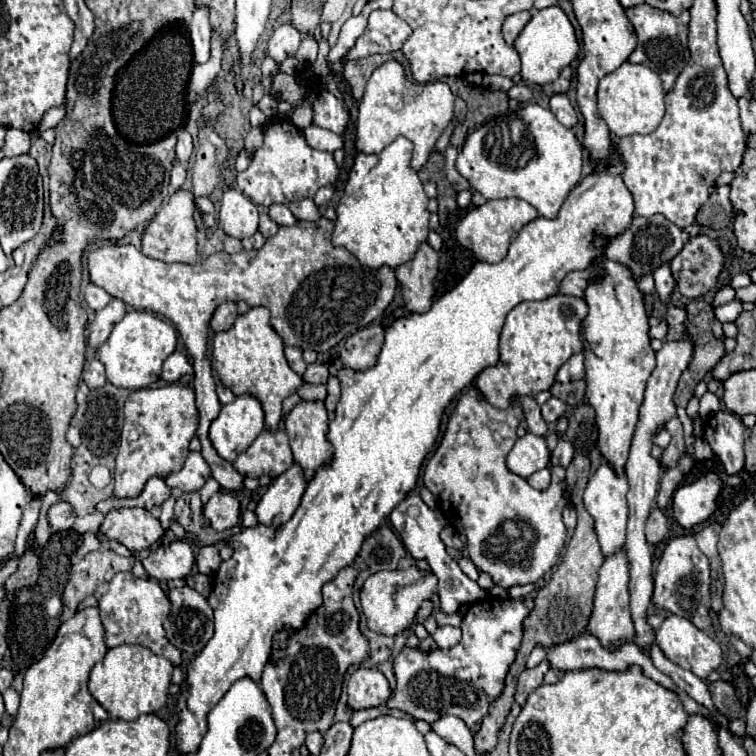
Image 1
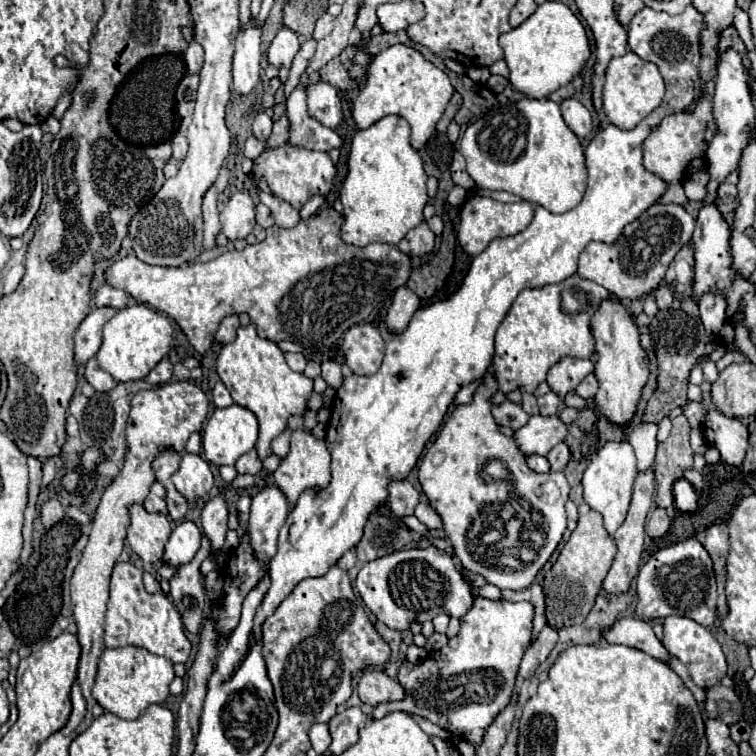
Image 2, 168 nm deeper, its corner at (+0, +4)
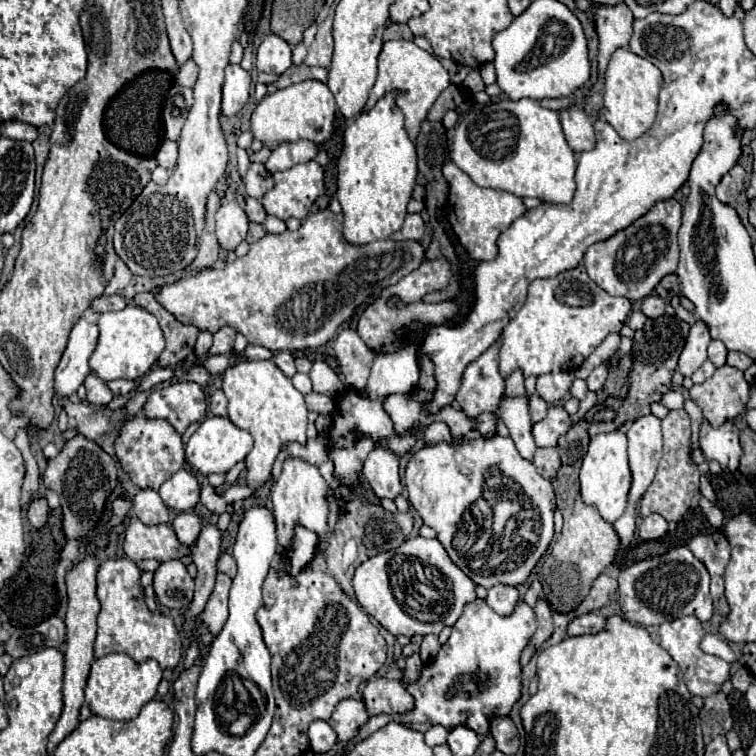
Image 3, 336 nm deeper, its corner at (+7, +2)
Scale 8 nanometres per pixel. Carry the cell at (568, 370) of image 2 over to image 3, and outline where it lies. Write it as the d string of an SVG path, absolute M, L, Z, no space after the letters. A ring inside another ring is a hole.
M561 371L561 373L547 373L537 379L537 393L541 399L545 399L549 405L565 399L565 395L571 389L575 375L571 371Z

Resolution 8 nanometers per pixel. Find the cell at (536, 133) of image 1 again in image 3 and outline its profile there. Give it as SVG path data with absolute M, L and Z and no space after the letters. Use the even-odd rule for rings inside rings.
M499 99L481 109L471 109L455 129L453 155L451 161L471 177L471 181L479 187L493 187L509 191L517 197L537 197L547 203L569 203L573 199L575 189L575 153L569 149L565 135L561 131L559 115L551 109L539 105L533 99Z

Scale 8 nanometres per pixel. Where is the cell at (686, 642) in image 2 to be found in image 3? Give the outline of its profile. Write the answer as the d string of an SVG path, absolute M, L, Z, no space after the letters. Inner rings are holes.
M687 615L687 617L681 617L681 619L675 619L675 621L667 621L659 627L659 645L677 661L677 665L681 667L681 673L683 673L683 681L687 685L687 689L693 693L693 695L699 695L699 697L709 697L713 693L719 693L721 691L721 685L729 679L729 673L731 673L731 667L729 663L725 663L723 659L715 657L715 655L707 655L701 651L699 643L701 639L705 637L705 629L701 625L701 621L693 615Z

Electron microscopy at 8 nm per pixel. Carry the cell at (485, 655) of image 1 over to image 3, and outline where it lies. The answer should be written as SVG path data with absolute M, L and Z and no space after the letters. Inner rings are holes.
M475 599L473 603L465 605L463 615L455 623L449 641L439 649L435 661L423 667L417 683L405 685L407 691L415 697L415 709L405 715L371 717L359 729L359 735L345 745L345 753L349 753L359 741L367 739L391 721L419 733L425 733L435 723L443 725L445 729L469 725L479 737L483 737L489 731L489 713L505 717L509 715L515 701L521 697L519 659L535 629L537 617L525 601L519 601L515 613L509 617L497 615L483 599Z

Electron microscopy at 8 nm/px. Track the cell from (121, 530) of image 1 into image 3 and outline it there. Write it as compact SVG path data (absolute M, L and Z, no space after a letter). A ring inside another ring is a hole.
M137 517L125 529L125 555L135 563L143 559L157 559L157 561L171 561L183 559L191 555L191 547L183 545L171 525L155 525L149 527L141 523Z

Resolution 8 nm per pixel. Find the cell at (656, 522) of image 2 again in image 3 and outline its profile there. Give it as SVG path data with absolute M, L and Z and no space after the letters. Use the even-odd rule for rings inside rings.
M649 515L639 525L639 535L645 541L657 541L667 535L667 521L661 515Z

